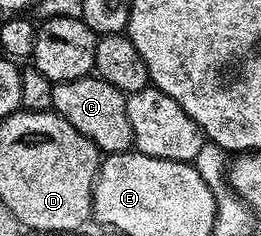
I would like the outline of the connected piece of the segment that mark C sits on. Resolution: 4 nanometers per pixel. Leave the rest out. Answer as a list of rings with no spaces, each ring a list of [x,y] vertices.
[[[90,73],[81,79],[72,79],[62,83],[54,83],[51,93],[53,111],[67,125],[71,125],[87,141],[91,141],[98,151],[105,155],[118,155],[133,147],[131,121],[127,118],[127,97],[115,85],[107,85],[107,81]]]

